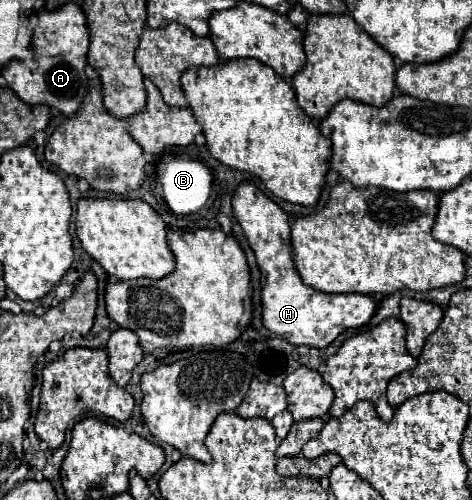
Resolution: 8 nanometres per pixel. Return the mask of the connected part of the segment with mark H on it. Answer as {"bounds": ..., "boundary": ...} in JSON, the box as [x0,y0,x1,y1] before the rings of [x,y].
{"bounds":[232,182,378,348],"boundary":[[[242,182],[232,196],[234,218],[242,226],[262,272],[262,320],[264,326],[288,340],[312,348],[330,346],[348,328],[360,328],[376,314],[378,304],[366,294],[326,294],[306,286],[294,266],[288,216],[256,184]]]}

